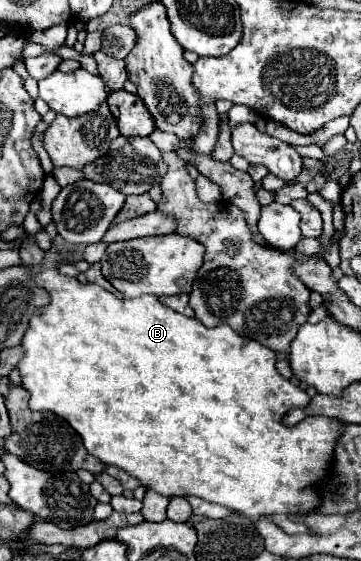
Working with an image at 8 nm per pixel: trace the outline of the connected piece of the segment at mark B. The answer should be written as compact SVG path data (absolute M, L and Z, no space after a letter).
M41 269L35 275L35 283L41 283L51 295L49 307L41 311L41 315L35 315L31 319L29 329L23 337L23 347L25 347L25 357L19 363L19 371L23 377L23 387L31 393L29 407L33 411L55 411L55 415L67 419L71 427L81 435L83 445L91 455L97 459L103 459L103 463L117 465L129 475L135 475L147 489L151 487L185 487L179 491L169 491L169 489L155 489L157 493L165 497L185 497L185 495L195 495L211 503L219 503L223 507L233 509L235 513L241 513L249 519L271 519L277 523L285 533L297 535L297 533L307 533L309 527L305 523L295 523L291 517L301 515L307 517L315 513L315 509L321 505L321 499L317 495L317 485L329 475L329 467L333 463L333 451L335 445L341 437L341 425L343 421L331 419L331 417L307 417L303 423L297 423L295 427L285 427L281 423L283 415L295 407L307 407L307 393L293 385L289 379L281 377L279 371L275 369L277 355L275 351L263 347L261 343L255 343L251 339L243 339L241 335L235 335L231 327L219 325L213 329L203 327L197 319L189 319L181 313L171 311L169 307L163 307L153 295L143 295L137 299L117 299L109 291L105 291L99 285L83 285L75 277L65 277L57 269Z

